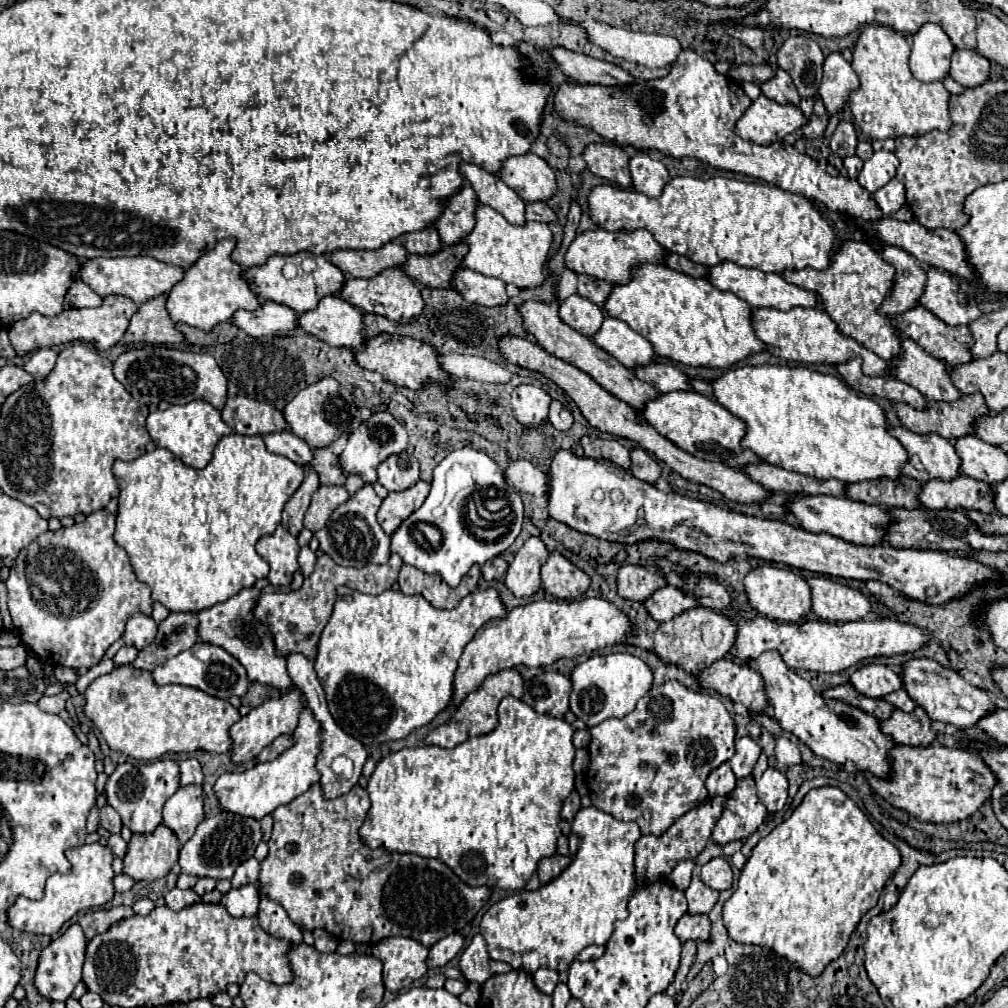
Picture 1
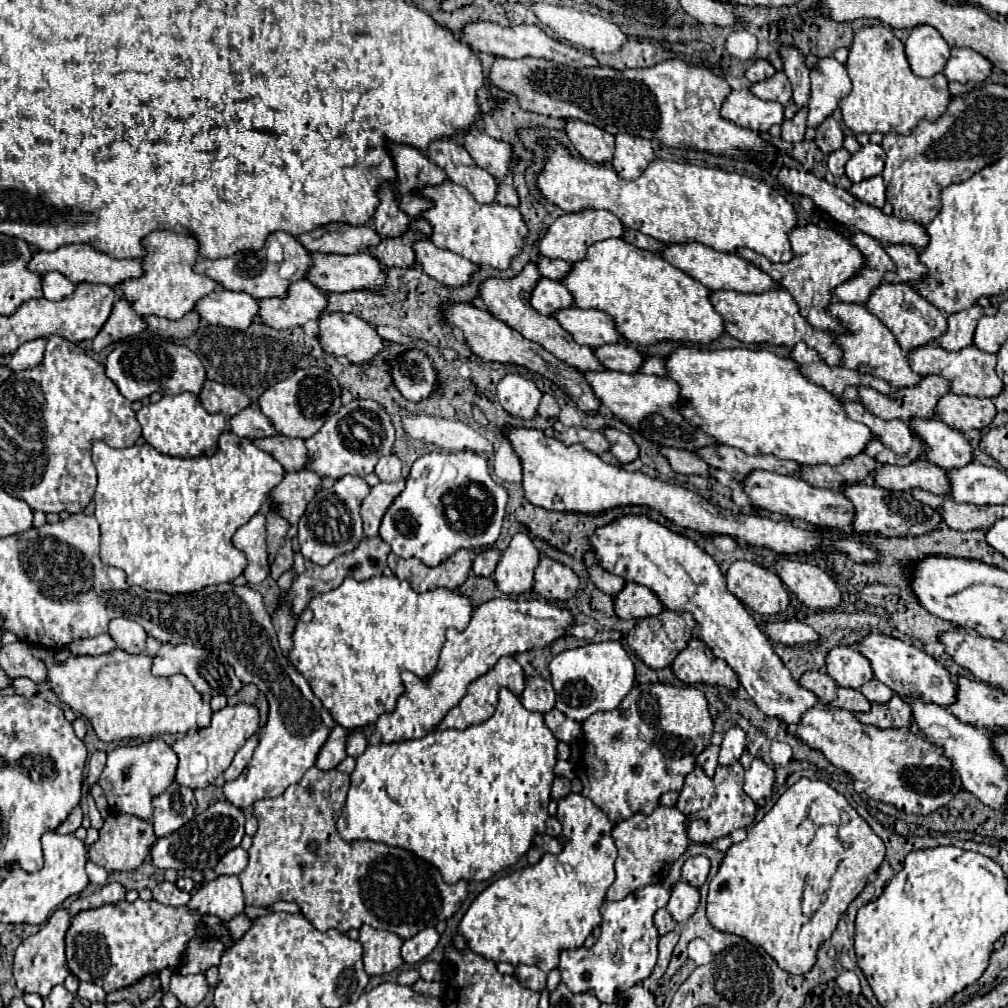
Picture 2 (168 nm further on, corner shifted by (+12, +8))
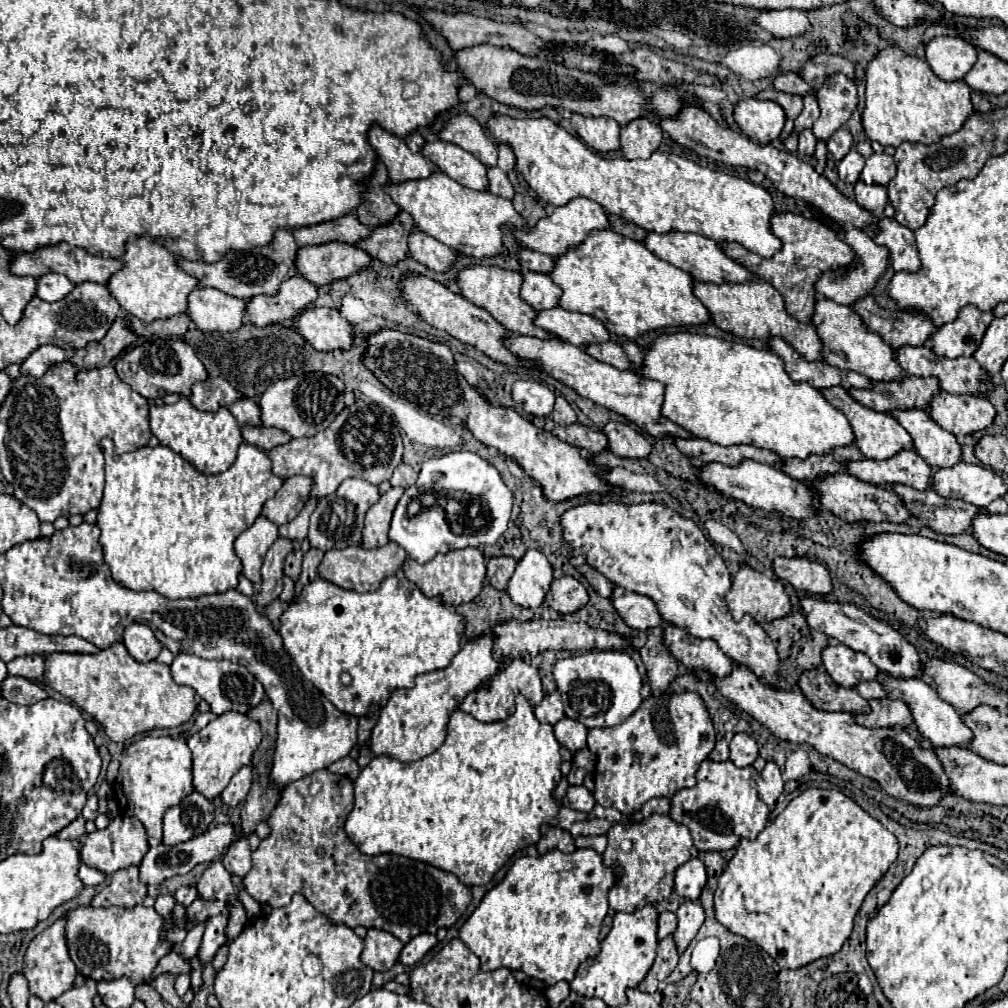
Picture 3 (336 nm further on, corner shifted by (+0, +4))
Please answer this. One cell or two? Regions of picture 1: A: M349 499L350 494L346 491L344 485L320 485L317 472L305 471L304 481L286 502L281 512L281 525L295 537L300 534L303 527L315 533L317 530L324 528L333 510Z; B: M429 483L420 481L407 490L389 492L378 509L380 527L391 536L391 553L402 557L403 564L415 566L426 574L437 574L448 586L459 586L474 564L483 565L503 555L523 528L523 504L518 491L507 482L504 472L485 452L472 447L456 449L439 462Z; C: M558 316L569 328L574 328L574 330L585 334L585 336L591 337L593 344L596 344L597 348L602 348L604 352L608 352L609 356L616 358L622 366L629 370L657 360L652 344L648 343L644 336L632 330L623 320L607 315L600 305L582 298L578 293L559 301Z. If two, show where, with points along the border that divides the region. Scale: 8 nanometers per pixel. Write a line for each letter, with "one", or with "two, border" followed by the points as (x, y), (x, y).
A: two, border (320, 485), (311, 494), (302, 518), (303, 526)
B: two, border (429, 483), (426, 497), (391, 534), (391, 537)
C: two, border (606, 314), (599, 326), (591, 337)

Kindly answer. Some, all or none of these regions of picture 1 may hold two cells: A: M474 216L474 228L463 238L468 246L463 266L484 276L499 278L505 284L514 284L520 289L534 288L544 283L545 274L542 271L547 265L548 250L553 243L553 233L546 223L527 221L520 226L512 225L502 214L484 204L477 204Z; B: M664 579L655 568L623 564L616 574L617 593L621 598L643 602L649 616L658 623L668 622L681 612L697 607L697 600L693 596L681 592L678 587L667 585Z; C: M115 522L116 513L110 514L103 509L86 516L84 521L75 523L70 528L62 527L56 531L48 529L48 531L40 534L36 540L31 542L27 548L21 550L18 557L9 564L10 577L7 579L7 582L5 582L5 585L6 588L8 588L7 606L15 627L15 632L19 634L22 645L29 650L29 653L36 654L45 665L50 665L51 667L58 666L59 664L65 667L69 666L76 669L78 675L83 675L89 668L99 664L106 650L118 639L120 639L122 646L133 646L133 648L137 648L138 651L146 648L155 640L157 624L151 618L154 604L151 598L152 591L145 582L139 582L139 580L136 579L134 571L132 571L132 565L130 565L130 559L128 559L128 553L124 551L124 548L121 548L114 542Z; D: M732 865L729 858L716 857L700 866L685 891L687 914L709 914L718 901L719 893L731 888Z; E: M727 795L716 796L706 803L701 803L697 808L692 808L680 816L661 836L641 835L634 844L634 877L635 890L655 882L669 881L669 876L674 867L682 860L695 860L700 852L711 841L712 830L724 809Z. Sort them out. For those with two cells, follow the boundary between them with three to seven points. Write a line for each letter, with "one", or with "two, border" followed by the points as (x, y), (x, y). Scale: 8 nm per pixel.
A: one
B: two, border (667, 585), (658, 587), (643, 603)
C: two, border (150, 616), (138, 612), (134, 614), (125, 623), (124, 629), (119, 636), (120, 638)
D: two, border (697, 873), (707, 885), (719, 892)
E: one

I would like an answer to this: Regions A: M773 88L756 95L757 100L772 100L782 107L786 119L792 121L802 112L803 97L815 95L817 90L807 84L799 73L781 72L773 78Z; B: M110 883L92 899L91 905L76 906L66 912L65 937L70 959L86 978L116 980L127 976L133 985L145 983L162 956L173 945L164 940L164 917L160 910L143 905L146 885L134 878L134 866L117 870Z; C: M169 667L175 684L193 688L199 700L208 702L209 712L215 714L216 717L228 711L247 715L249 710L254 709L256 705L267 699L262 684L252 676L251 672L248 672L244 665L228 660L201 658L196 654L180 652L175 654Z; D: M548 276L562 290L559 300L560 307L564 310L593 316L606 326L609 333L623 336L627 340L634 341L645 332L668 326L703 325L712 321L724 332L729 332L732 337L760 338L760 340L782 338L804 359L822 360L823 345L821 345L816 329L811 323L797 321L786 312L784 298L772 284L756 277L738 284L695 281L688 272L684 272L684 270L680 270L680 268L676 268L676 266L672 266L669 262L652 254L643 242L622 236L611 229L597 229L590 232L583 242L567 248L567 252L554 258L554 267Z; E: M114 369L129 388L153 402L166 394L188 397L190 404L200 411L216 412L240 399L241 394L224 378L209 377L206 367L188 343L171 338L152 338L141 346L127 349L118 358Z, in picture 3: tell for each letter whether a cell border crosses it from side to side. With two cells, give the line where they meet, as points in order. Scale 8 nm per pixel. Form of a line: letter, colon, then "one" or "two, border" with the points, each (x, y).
A: two, border (772, 88), (787, 93), (802, 97)
B: two, border (91, 905), (115, 905), (129, 908), (139, 904), (142, 905)
C: one
D: two, border (694, 280), (692, 285), (693, 295), (707, 310), (711, 320)
E: two, border (208, 376), (206, 379), (196, 381), (186, 396)

